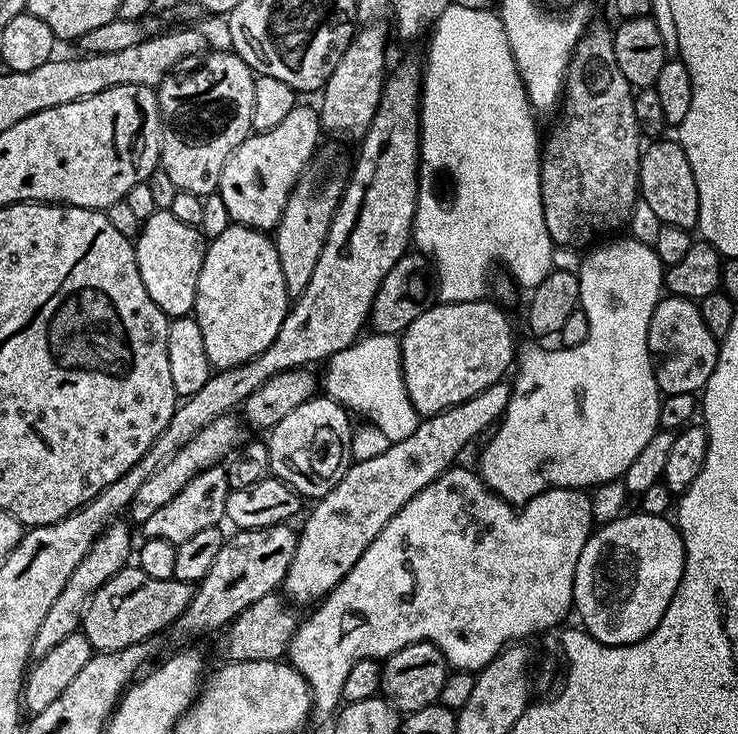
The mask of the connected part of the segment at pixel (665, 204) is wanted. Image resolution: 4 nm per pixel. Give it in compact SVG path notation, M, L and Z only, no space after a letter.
M656 138L652 144L640 154L640 183L638 196L658 214L661 224L678 226L689 230L700 223L700 207L698 206L698 186L694 186L694 170L690 170L690 162L686 162L686 154L682 146L669 138Z

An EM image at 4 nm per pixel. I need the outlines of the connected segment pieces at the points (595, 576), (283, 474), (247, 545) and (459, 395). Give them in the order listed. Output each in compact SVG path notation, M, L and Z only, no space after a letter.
M639 510L633 512L633 516L631 514L619 516L614 522L601 524L593 531L586 542L586 546L582 546L582 554L578 558L578 566L574 574L572 602L575 615L580 615L581 621L579 620L579 623L584 631L590 633L592 637L603 644L633 644L639 640L646 639L656 629L658 622L662 622L662 614L666 614L666 610L682 582L682 574L684 573L684 540L680 537L679 528L676 527L675 523L667 515L651 516Z
M317 394L312 397L312 399L302 402L302 406L298 406L298 410L293 410L291 414L286 414L286 418L282 418L282 422L278 422L270 429L266 436L266 443L268 449L270 450L270 470L272 471L272 476L275 479L280 480L284 484L288 484L292 487L293 492L300 493L301 497L308 498L319 498L326 495L330 490L334 490L334 486L338 486L338 482L346 474L348 465L353 463L352 451L350 450L350 442L352 441L352 430L354 427L353 421L348 421L348 416L350 417L349 409L342 407L342 405L337 402L337 400L331 400L327 394Z
M287 523L275 524L269 528L245 528L237 531L236 536L229 535L225 539L222 550L218 550L218 558L214 558L214 566L195 585L194 595L190 606L182 613L176 621L173 622L170 635L176 646L188 646L199 636L204 636L207 632L214 632L218 628L223 629L232 623L239 616L246 606L258 602L258 598L266 598L266 594L277 591L283 585L286 576L286 570L290 570L290 562L294 558L296 549L297 529L289 526Z
M488 298L453 304L436 302L422 314L418 314L414 322L410 322L408 329L399 337L398 343L406 394L412 403L411 411L419 412L424 418L436 416L439 412L466 402L490 385L499 384L505 379L504 371L513 367L518 343L516 344L515 338L512 337L512 324L508 321L507 314L499 308L499 303L496 304L491 304Z

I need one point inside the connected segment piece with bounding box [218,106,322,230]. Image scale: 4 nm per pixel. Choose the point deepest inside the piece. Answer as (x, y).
(256, 183)

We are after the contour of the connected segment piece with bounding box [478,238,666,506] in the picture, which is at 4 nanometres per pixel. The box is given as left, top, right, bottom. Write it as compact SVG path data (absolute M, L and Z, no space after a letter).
M625 238L617 244L603 244L597 252L589 251L589 256L581 259L578 273L580 308L590 322L586 342L573 348L539 348L528 344L519 349L508 409L480 456L480 479L490 491L513 506L527 504L551 488L588 490L597 484L621 479L660 428L662 393L656 384L652 356L648 353L648 327L650 314L654 314L654 306L665 291L666 266L652 245L643 244L641 240Z

